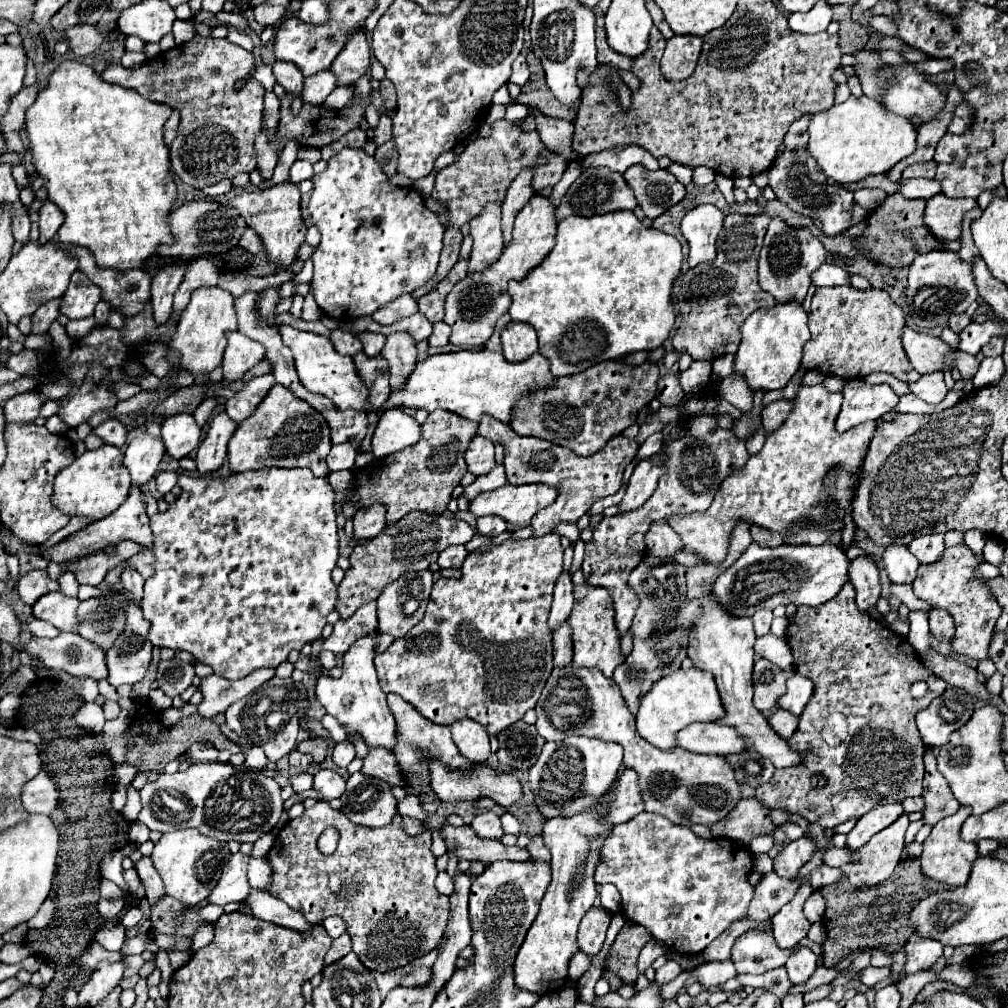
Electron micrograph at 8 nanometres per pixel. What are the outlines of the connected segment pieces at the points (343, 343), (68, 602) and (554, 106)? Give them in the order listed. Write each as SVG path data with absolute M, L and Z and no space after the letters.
M333 330L331 332L331 344L335 346L335 350L341 356L353 356L353 354L357 354L363 348L359 338L355 338L353 334L343 332L343 330Z
M49 592L47 596L39 598L33 604L33 614L39 620L51 622L55 628L63 632L75 632L79 628L79 622L75 618L77 604L79 604L77 598L65 596L61 592Z
M529 52L527 54L527 64L529 64L529 70L531 70L531 78L529 82L523 86L523 92L521 96L517 98L519 104L527 104L531 108L537 108L541 110L545 116L551 116L551 118L565 118L565 120L573 120L575 118L575 110L569 110L567 106L563 106L553 94L551 90L547 90L547 84L545 84L545 74L543 74L543 66L539 62L539 58Z

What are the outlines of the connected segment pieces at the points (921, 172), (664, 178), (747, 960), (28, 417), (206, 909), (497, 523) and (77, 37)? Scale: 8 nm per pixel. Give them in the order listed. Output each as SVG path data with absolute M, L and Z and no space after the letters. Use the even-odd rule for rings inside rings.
M929 160L929 162L923 162L923 164L911 164L909 168L905 168L903 178L905 180L911 180L911 178L935 178L935 168L937 168L935 160Z
M635 164L623 176L633 188L645 216L651 220L655 220L685 198L685 186L667 170L651 172L645 166Z
M749 930L743 936L737 938L733 950L731 950L731 960L737 968L739 974L763 974L771 968L783 966L785 960L800 948L806 946L818 956L823 953L823 946L811 942L804 938L791 949L781 950L773 938L771 930Z
M31 390L25 394L17 394L11 400L5 402L5 420L11 422L33 422L39 416L39 406L47 402L45 396L39 394L39 390Z
M209 904L209 906L203 906L203 908L201 908L199 916L201 916L201 918L205 918L205 920L209 920L209 922L217 922L217 920L219 920L219 916L221 916L223 912L225 912L225 910L223 910L223 906Z
M481 516L477 518L477 532L483 536L499 536L507 530L507 522L499 516Z
M81 24L81 26L73 26L67 30L67 40L69 40L71 50L77 56L87 56L87 54L93 54L95 50L99 49L105 36L97 30L97 26Z

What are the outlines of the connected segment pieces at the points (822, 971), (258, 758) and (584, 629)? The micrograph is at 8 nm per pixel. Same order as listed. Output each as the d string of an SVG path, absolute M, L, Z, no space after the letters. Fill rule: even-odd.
M819 966L819 968L813 972L813 976L809 978L809 982L807 982L807 984L793 986L789 992L809 992L809 990L813 990L813 988L821 986L821 984L831 984L831 980L833 980L835 976L839 976L839 974L841 974L841 972L837 972L837 970L833 970L833 968Z
M253 746L253 748L241 748L245 752L245 764L251 766L251 768L257 768L257 770L263 770L267 766L267 756L263 752L261 746Z
M581 584L575 586L575 606L569 616L569 624L573 628L573 666L589 666L599 668L607 678L613 676L613 670L625 660L625 654L621 652L621 636L615 630L615 608L611 602L609 590L603 590L599 586Z

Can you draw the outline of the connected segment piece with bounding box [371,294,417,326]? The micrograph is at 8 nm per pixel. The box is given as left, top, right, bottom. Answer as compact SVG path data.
M405 294L405 296L397 298L397 300L393 300L389 306L377 310L371 318L377 324L389 326L389 324L393 324L393 322L397 322L397 320L401 320L405 316L411 316L415 312L417 312L417 300L413 296L409 296L409 294Z

